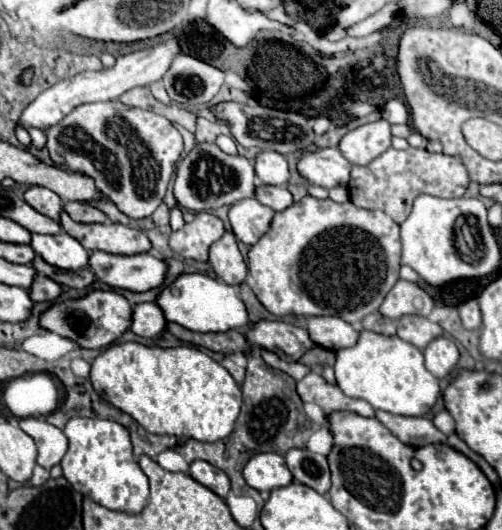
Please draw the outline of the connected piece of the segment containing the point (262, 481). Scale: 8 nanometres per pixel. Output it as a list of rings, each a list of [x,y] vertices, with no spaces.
[[[265,452],[265,454],[255,454],[245,470],[243,476],[247,480],[247,484],[259,492],[267,490],[275,490],[281,486],[287,486],[293,482],[293,476],[283,460],[283,456],[275,454],[275,452]]]

